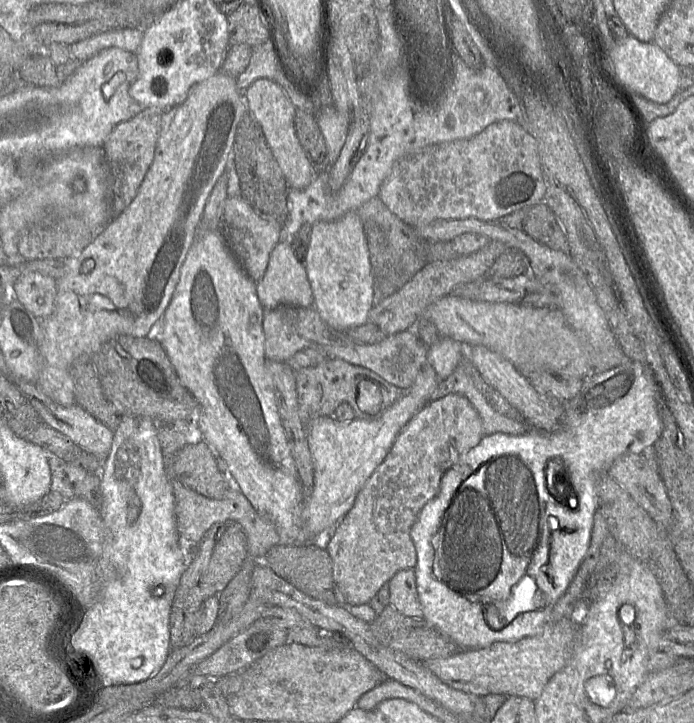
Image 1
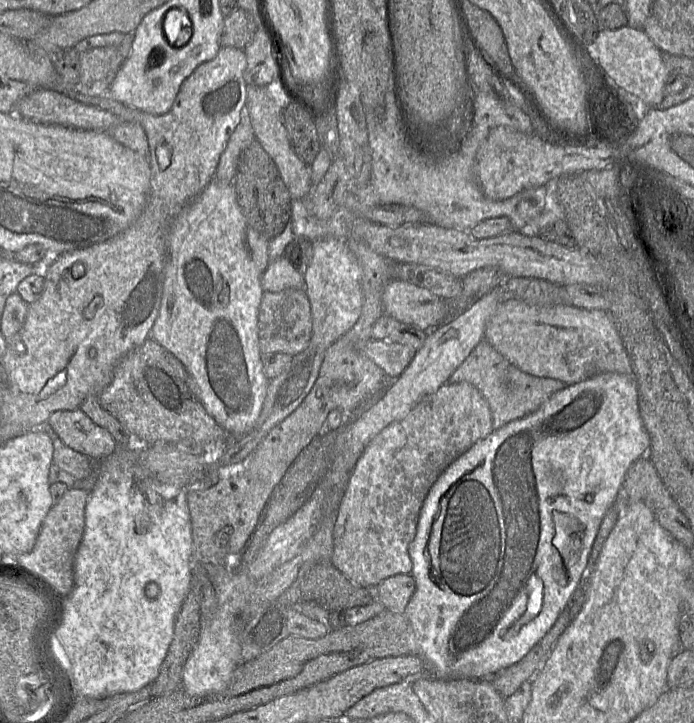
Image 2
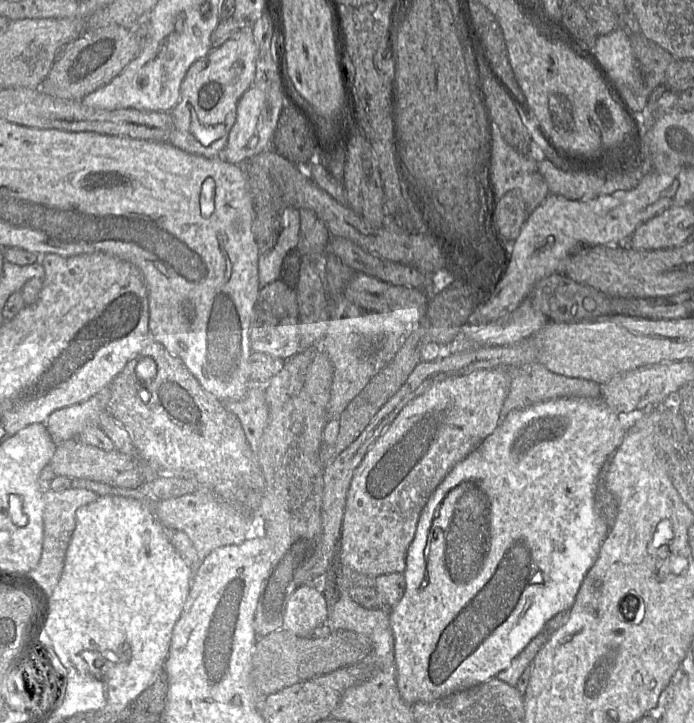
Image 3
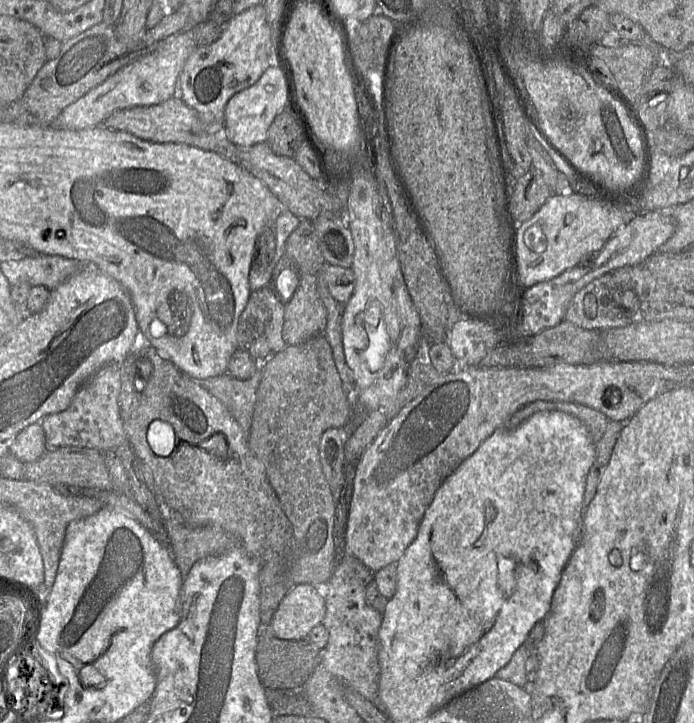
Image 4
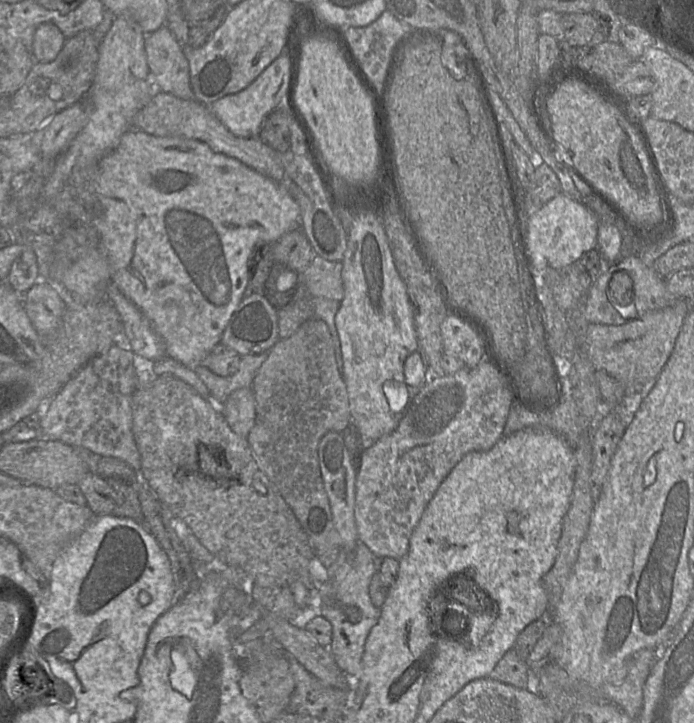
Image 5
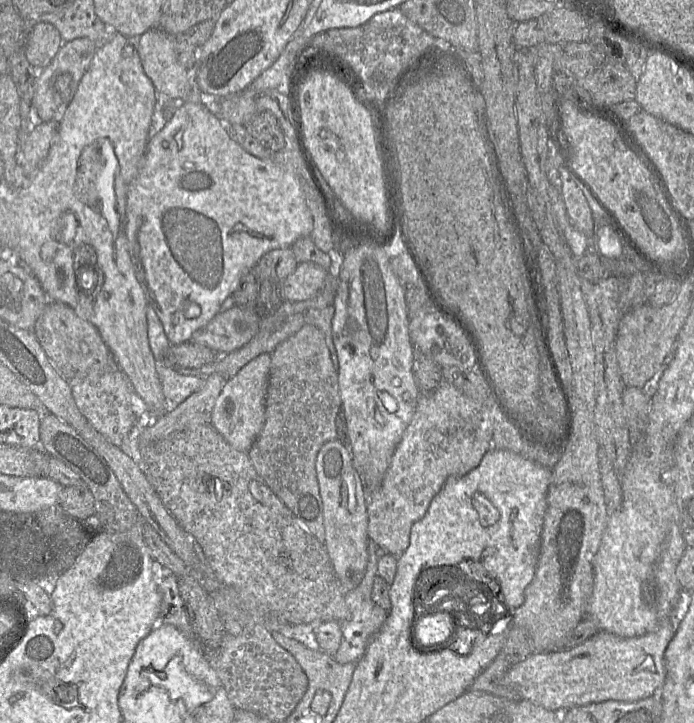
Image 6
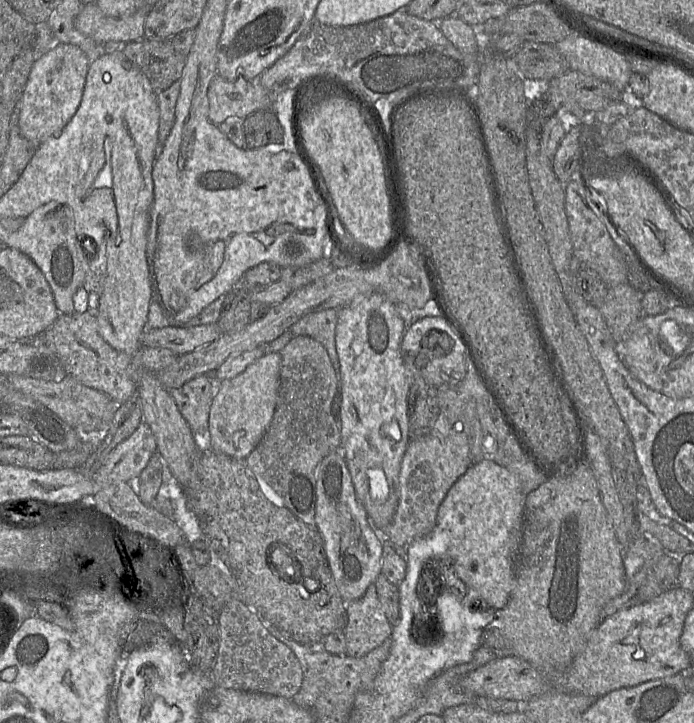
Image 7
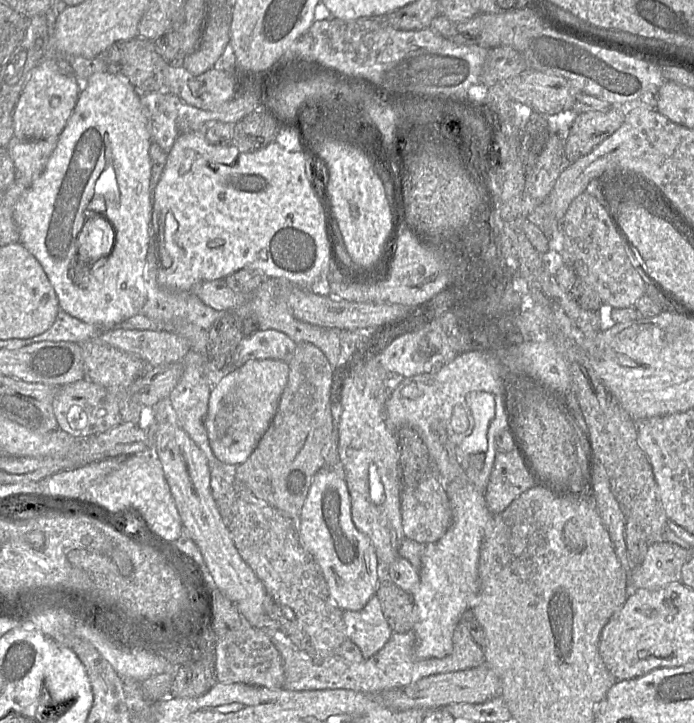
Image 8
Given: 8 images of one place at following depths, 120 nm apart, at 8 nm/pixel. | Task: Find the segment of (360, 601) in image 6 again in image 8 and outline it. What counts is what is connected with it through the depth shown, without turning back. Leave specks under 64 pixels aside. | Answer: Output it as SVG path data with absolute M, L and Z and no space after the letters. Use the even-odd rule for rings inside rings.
M376 595L359 611L343 611L343 620L348 639L360 649L364 660L378 653L393 634Z

